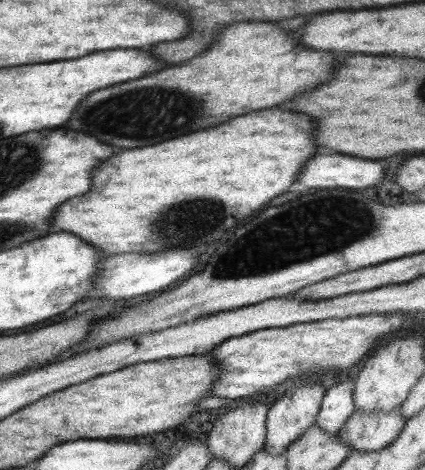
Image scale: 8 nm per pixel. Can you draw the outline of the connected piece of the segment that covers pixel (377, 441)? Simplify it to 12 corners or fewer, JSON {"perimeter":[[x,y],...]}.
{"perimeter":[[400,406],[354,409],[338,435],[352,451],[379,451],[399,437]]}

